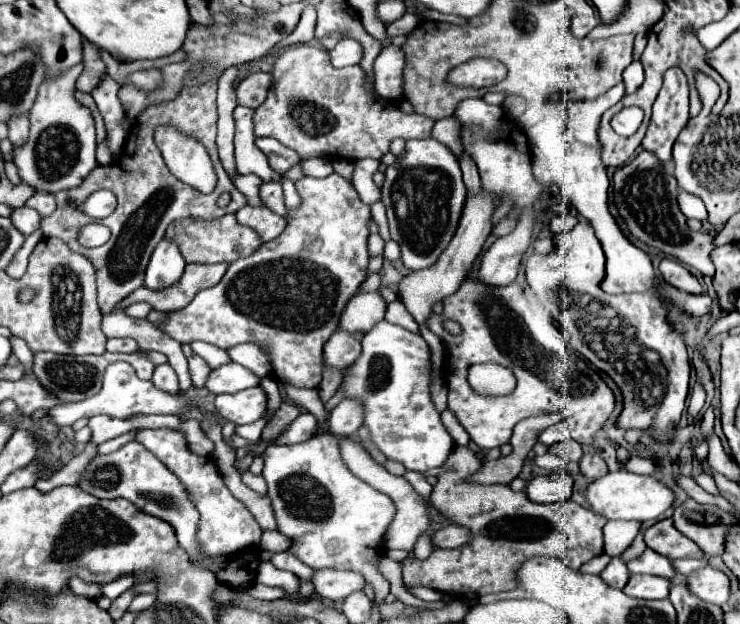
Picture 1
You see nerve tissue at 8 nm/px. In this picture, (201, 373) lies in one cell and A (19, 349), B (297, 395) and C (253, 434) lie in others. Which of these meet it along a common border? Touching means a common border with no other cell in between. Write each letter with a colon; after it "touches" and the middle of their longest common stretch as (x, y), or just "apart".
A: apart
B: apart
C: apart

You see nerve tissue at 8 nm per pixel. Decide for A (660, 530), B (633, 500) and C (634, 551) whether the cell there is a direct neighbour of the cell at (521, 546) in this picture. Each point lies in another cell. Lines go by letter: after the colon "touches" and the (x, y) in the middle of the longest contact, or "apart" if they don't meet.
A: apart
B: touches (598, 514)
C: apart

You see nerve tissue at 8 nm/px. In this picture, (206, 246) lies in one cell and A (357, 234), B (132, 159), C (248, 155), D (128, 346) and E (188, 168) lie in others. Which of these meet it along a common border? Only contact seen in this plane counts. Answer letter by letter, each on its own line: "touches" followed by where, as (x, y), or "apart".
A: touches (247, 255)
B: touches (197, 219)
C: apart
D: apart
E: apart

